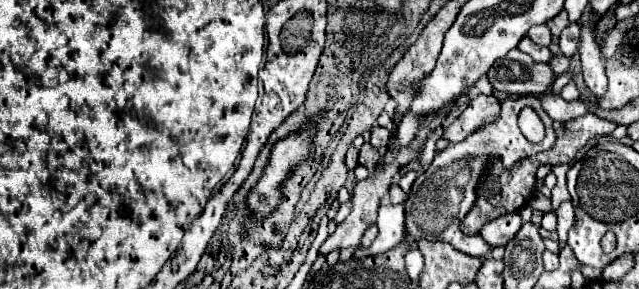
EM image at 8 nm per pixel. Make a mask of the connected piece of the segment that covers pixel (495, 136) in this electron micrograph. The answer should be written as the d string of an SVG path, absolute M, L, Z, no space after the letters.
M521 96L515 100L507 98L501 104L501 114L495 124L489 124L483 130L477 130L473 136L469 136L467 140L463 140L459 144L449 144L443 152L439 152L435 156L429 170L423 172L413 182L413 188L405 200L405 214L407 214L407 240L405 242L409 242L409 240L417 242L417 240L425 238L427 234L441 234L441 240L449 242L459 252L465 252L465 254L477 256L477 258L489 256L491 248L487 246L487 242L483 242L481 236L467 236L459 228L461 220L465 218L465 214L471 210L471 206L475 202L475 188L477 188L477 182L481 180L483 172L487 170L487 164L491 162L491 158L499 156L503 160L503 164L507 168L511 168L521 158L549 150L555 144L555 130L553 130L551 118L547 118L543 122L547 134L541 142L533 144L521 134L521 130L517 126L517 116L525 106L533 108L535 112L541 108L537 96Z

